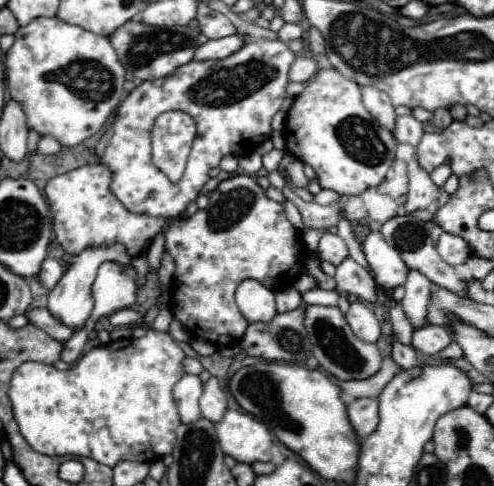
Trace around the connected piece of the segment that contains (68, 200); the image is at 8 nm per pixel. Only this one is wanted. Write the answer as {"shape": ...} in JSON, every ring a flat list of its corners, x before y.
{"shape":[[92,164,60,174,46,184,44,192,54,216,54,234,60,246,64,248,64,252,74,256,88,246,122,242,128,248,130,256,138,256,152,244,154,236,164,226,172,224,172,220,128,212,110,192,110,180,112,174,106,166]]}

